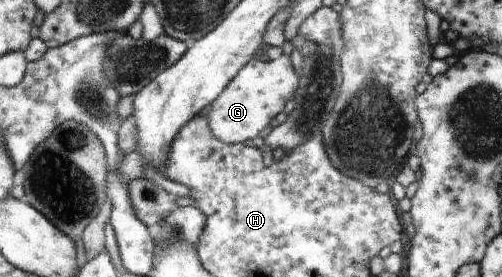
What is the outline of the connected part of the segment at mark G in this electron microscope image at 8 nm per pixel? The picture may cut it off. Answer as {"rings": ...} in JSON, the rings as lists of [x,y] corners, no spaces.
{"rings":[[[288,49],[276,59],[250,60],[229,86],[214,100],[207,117],[210,130],[224,144],[240,144],[251,140],[282,112],[286,102],[294,98],[300,84],[298,73],[292,66]]]}

